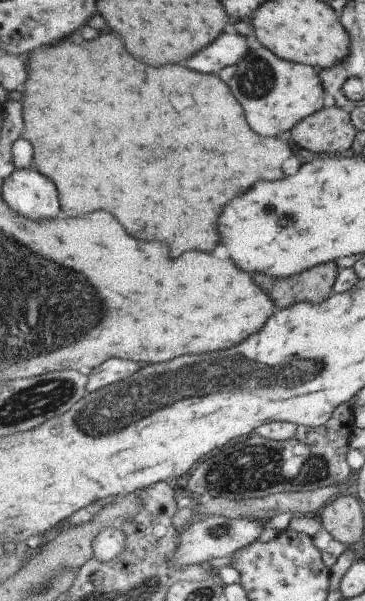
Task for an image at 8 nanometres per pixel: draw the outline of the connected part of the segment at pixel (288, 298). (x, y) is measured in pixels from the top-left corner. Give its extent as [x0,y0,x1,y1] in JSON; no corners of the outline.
[253,261,341,310]

